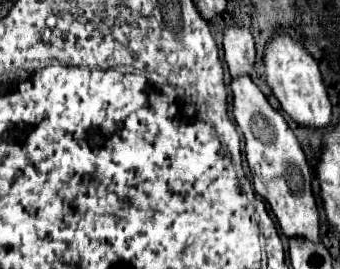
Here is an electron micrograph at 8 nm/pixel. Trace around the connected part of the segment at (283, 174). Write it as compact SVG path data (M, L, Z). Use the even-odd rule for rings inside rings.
M233 77L231 93L233 117L245 137L245 155L253 175L255 191L267 199L285 237L303 237L307 241L319 241L319 211L311 189L311 173L297 137L289 129L283 115L267 103L265 95L251 81L251 77Z

